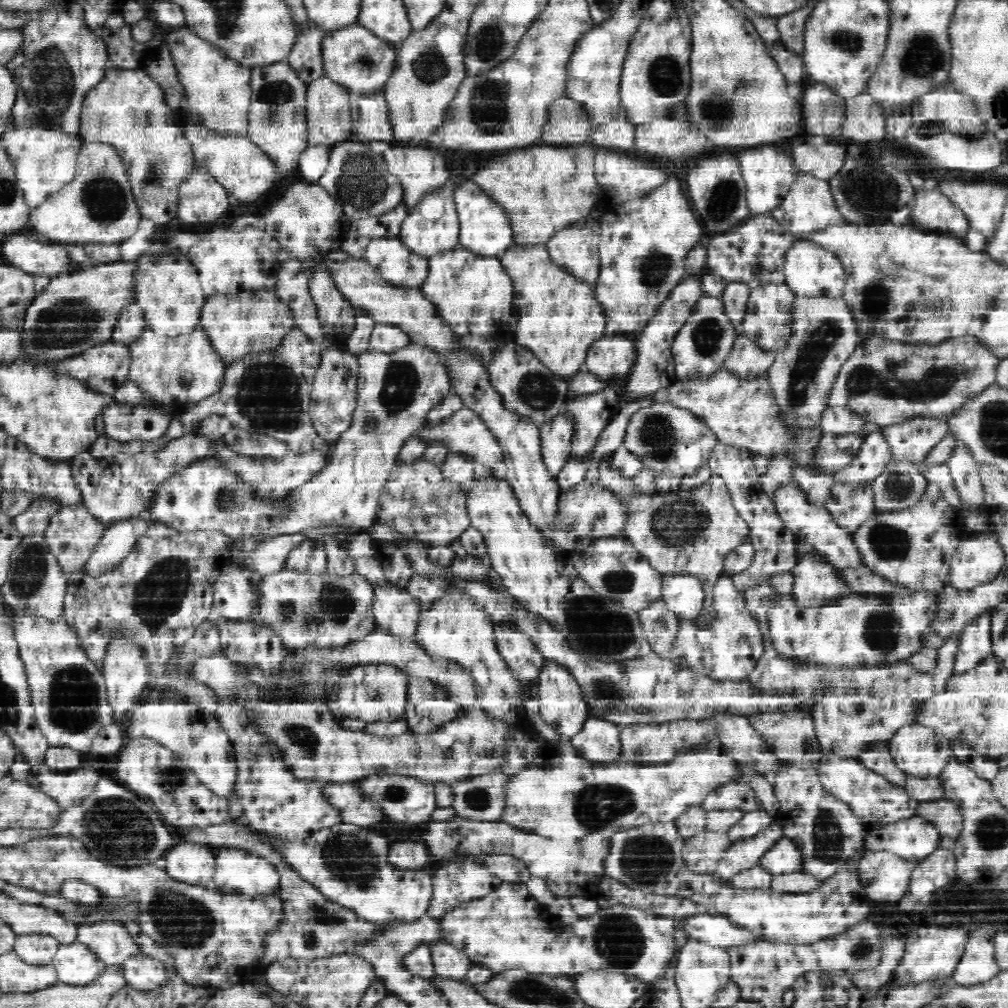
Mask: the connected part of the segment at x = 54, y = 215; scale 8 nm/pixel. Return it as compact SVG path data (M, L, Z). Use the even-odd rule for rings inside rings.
M83 141L76 154L75 169L76 176L70 182L60 186L60 190L48 194L48 198L44 198L42 204L31 209L28 226L32 226L34 232L46 234L50 240L58 240L58 242L82 242L82 244L123 242L130 238L143 216L134 198L135 194L128 180L123 158L116 149L108 143Z

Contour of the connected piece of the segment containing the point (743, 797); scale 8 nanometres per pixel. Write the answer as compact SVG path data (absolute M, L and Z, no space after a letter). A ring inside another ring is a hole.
M746 783L722 786L702 800L704 810L738 808L744 811L752 811L757 810L760 806L761 802Z

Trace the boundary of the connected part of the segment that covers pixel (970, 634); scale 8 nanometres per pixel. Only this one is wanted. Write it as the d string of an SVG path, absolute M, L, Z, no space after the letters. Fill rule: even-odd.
M993 608L976 614L956 635L956 654L954 654L954 673L978 666L993 650L992 638Z

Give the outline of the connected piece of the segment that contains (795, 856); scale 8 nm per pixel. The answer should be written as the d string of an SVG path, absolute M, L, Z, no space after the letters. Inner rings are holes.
M784 836L778 839L766 850L758 864L773 875L800 871L801 855L797 845Z

